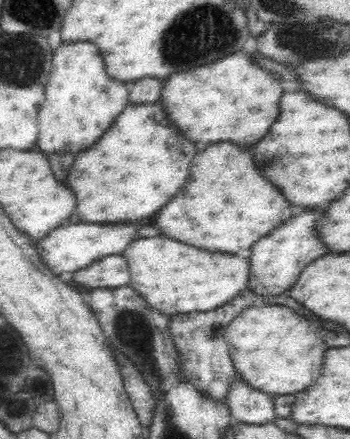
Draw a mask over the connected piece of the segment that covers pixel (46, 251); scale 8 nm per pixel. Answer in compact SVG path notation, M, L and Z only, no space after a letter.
M67 221L62 226L49 232L45 238L36 243L36 250L40 256L40 262L48 267L48 270L63 277L89 266L104 256L121 255L136 238L136 233L142 227L141 223L117 223L99 224Z

